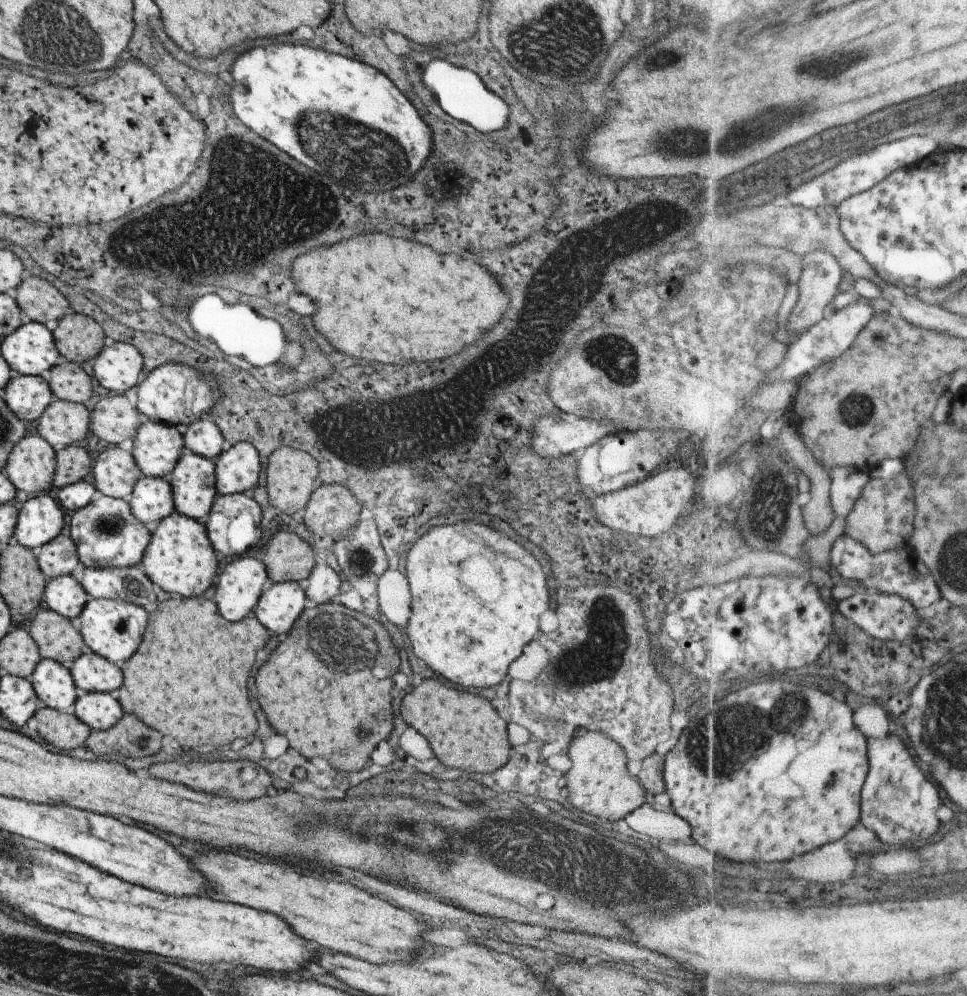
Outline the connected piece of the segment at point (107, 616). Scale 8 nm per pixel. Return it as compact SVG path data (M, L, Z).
M94 599L86 603L80 614L80 632L87 650L113 663L127 661L138 649L148 624L149 614L144 607L120 599Z

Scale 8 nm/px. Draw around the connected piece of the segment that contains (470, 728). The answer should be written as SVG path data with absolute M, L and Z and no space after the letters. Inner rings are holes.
M424 680L404 696L400 710L406 724L430 742L434 754L446 766L472 772L492 772L502 768L508 762L508 754L512 754L506 722L484 696L466 690L452 690L452 686L440 680Z

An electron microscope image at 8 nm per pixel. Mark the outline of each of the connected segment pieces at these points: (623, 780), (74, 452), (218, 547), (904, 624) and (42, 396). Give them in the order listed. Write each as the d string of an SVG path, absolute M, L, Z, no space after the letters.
M592 731L578 733L570 744L568 756L571 764L564 782L570 790L569 801L578 810L614 822L644 804L644 796L648 792L641 786L638 777L628 771L625 750L608 735Z
M70 445L56 452L53 484L61 489L86 478L92 468L91 456L82 446Z
M244 493L218 495L210 509L208 521L205 525L207 535L216 552L224 556L238 556L242 552L256 546L262 536L261 524L264 522L260 505L253 498Z
M859 589L858 594L851 599L844 599L838 602L838 607L842 613L846 614L854 622L857 622L866 632L870 632L872 636L880 638L884 636L884 640L906 640L910 638L910 634L916 630L918 626L918 616L921 616L922 610L918 610L915 604L903 596L889 595L882 591Z
M15 374L3 389L6 404L20 420L26 422L39 419L54 400L45 375Z

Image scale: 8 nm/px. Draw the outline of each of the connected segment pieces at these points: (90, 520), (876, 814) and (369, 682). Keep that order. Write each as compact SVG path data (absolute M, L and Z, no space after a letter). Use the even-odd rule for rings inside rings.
M97 494L90 504L72 513L70 538L77 548L79 561L86 569L140 566L151 539L152 527L142 524L133 514L128 499Z
M892 734L886 738L871 738L869 743L872 752L872 772L868 776L868 784L864 788L864 824L878 833L884 844L905 844L905 846L929 840L934 834L940 830L942 822L938 816L938 810L942 806L942 794L940 788L924 774L924 770L920 768L920 764L916 762L916 758L912 756L912 752L908 750L906 742L902 738Z
M332 602L305 608L295 622L288 640L280 642L272 658L260 668L256 678L258 702L272 724L272 728L286 736L290 746L302 756L312 760L320 756L341 771L359 771L368 764L370 752L380 740L388 738L393 728L393 713L390 706L392 672L400 668L400 656L392 644L386 628L376 619ZM356 652L372 652L372 656L356 656Z

